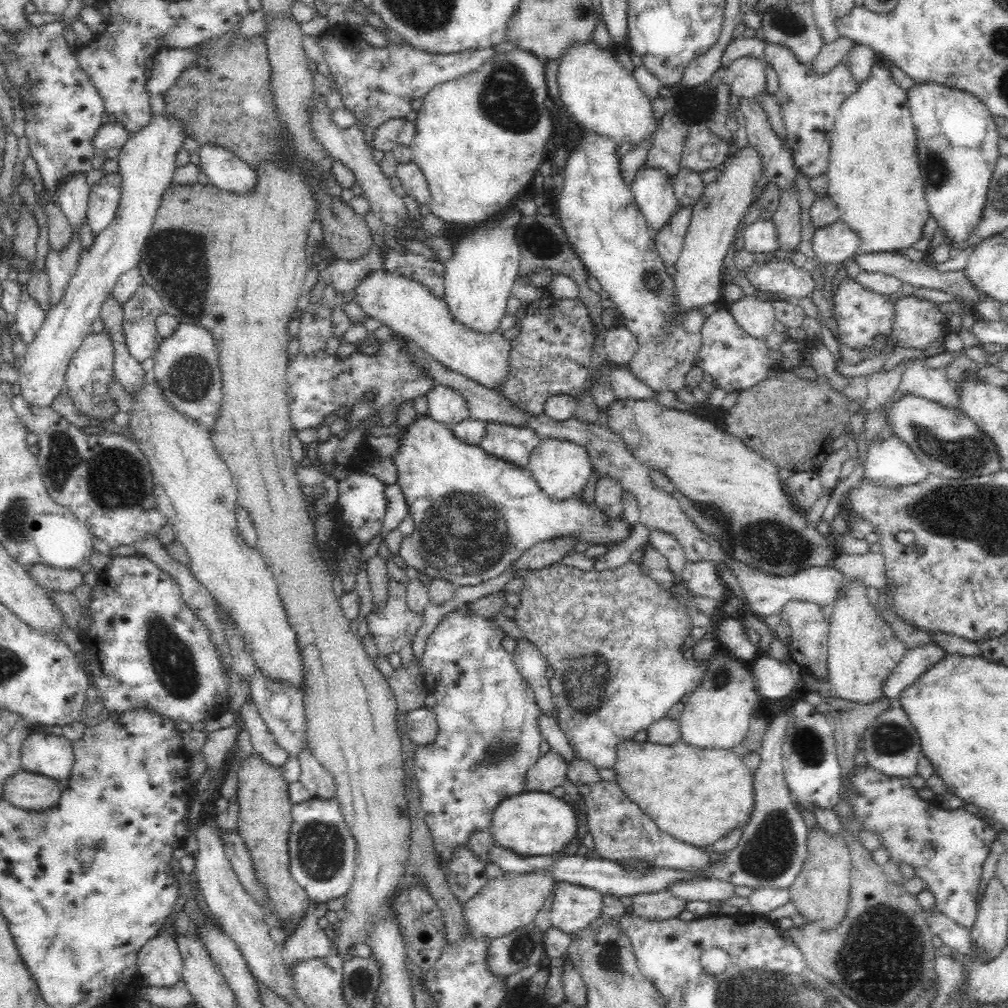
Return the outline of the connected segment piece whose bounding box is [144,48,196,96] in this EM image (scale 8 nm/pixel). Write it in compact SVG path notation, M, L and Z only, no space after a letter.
M162 49L153 56L153 68L144 88L149 96L163 95L176 82L180 72L196 60L194 49Z

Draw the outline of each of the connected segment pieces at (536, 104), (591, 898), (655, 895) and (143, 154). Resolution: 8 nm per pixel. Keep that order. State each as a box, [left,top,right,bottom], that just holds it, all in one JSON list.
[[410,49,552,228],[551,881,603,935],[631,891,686,921],[17,115,186,409]]

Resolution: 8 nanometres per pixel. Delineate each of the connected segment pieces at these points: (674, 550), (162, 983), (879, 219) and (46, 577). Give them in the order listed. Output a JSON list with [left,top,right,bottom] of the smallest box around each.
[[649,530,688,582],[137,934,182,988],[826,62,930,256],[27,563,84,593]]

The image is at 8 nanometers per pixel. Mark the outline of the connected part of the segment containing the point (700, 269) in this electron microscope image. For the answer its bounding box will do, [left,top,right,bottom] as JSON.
[673,144,763,310]

